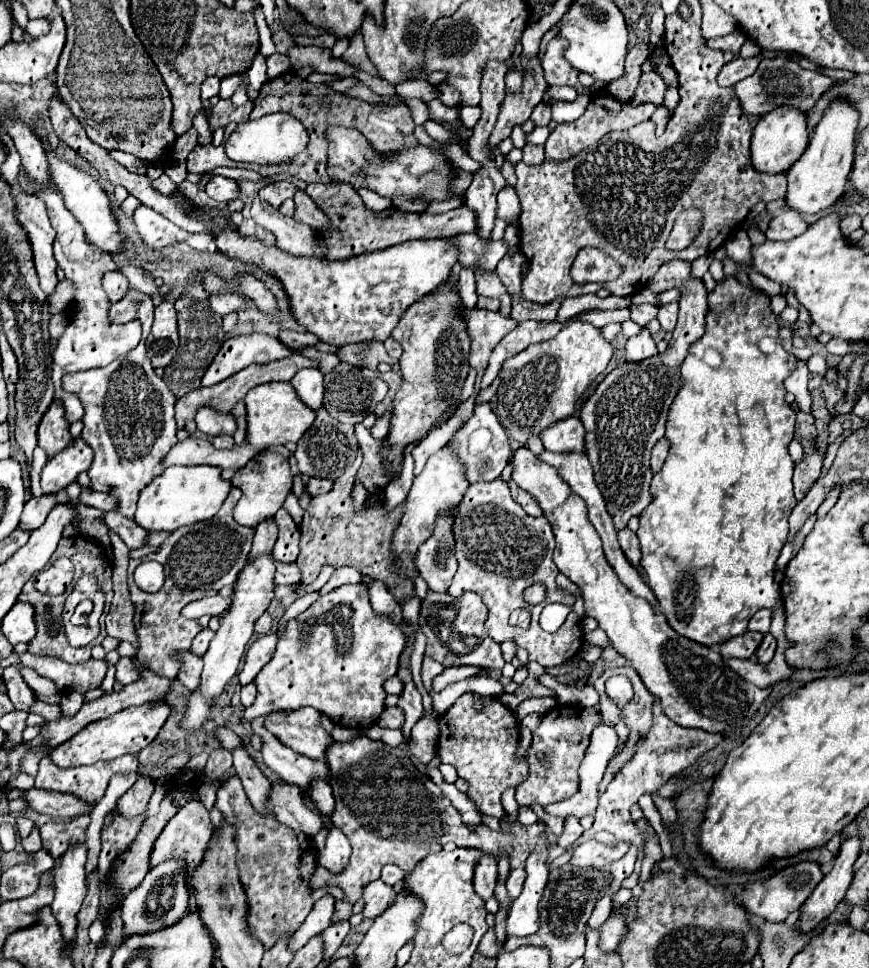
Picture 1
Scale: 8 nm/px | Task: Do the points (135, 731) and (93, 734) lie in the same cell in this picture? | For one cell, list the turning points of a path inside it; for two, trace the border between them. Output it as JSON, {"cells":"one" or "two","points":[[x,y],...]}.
{"cells":"one","points":[[114,733]]}

